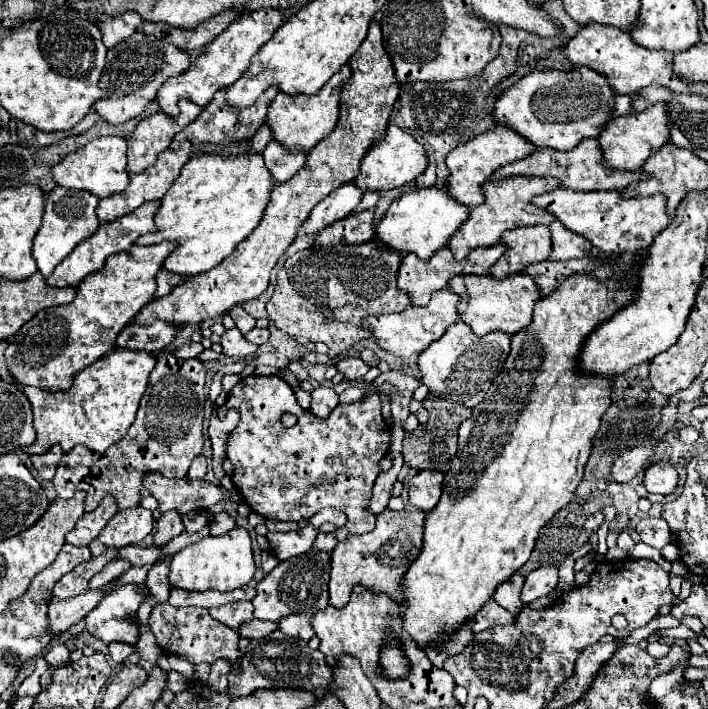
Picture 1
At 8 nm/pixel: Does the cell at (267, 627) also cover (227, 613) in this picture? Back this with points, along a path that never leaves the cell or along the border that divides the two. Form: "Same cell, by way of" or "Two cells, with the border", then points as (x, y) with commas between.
Two cells, with the border (238, 631), (238, 628), (241, 627), (243, 623), (249, 622), (253, 619)

